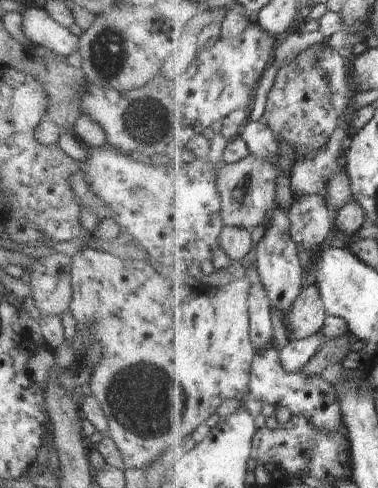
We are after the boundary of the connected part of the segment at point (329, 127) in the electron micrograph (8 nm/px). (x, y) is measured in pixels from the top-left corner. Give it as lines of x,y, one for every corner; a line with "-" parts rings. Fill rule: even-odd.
319,44
309,48
303,55
300,55
292,64
279,70
271,92
268,95
266,111
263,120
274,130
278,140
288,143
294,148
298,157
305,155
313,156
321,151
335,135
340,124
340,114
332,102
333,90
326,73
320,68
320,54
328,48
328,44

